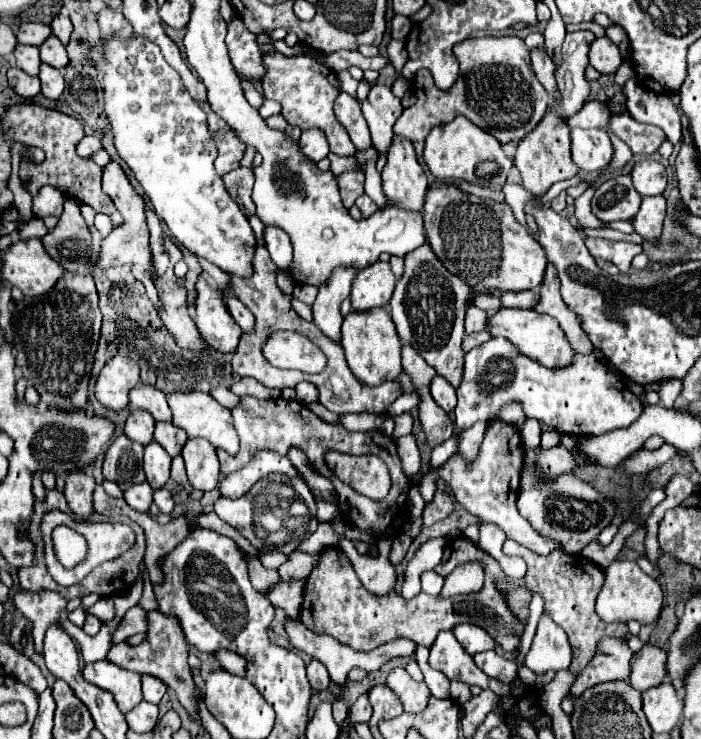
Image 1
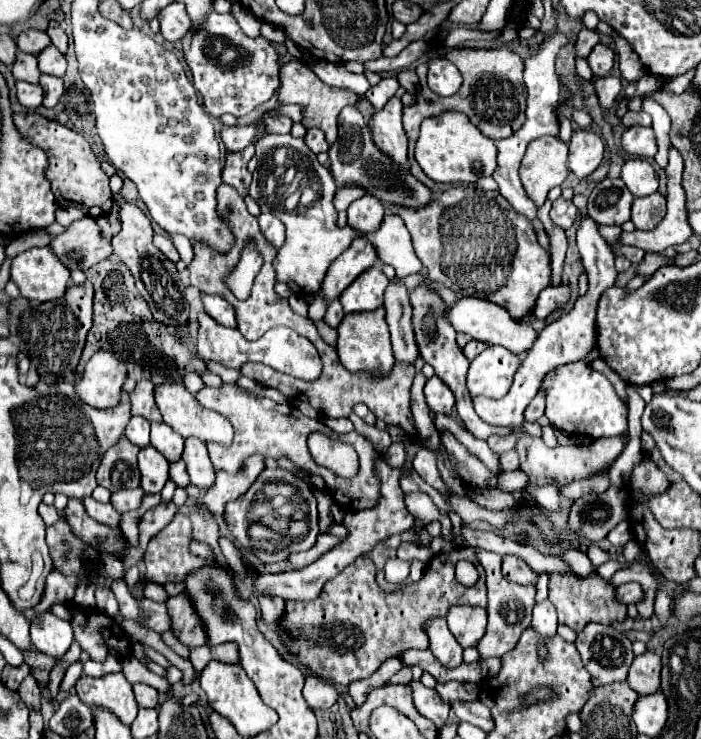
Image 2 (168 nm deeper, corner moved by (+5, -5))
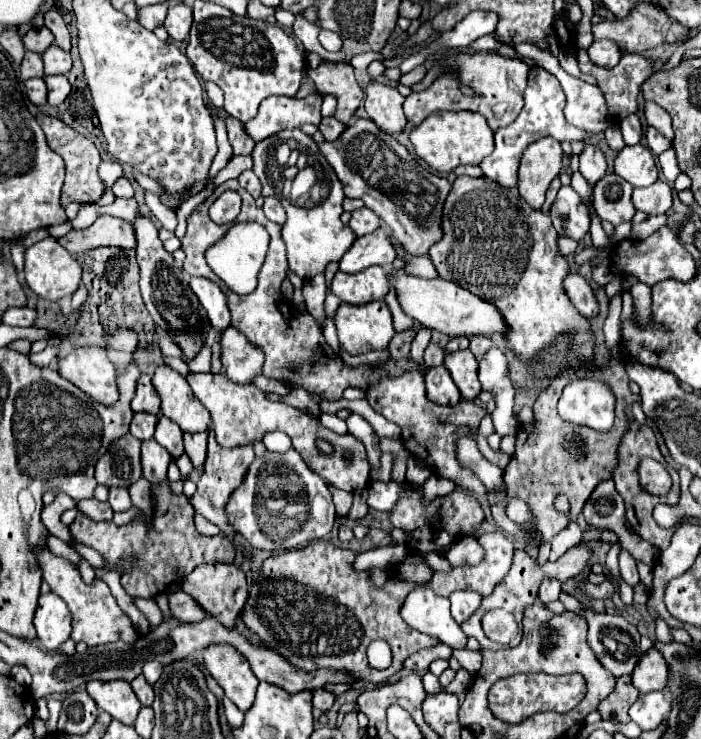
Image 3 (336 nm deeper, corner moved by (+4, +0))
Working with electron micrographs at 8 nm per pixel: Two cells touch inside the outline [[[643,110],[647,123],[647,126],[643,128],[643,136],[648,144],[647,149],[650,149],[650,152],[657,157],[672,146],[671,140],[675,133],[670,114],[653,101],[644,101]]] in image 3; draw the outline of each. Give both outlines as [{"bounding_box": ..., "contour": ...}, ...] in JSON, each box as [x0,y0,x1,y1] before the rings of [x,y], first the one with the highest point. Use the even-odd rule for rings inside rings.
[{"bounding_box":[643,101,675,140],"contour":[[[644,101],[643,110],[647,126],[654,127],[654,129],[657,129],[668,140],[673,140],[675,133],[672,128],[670,114],[653,101]]]},{"bounding_box":[643,126,672,157],"contour":[[[646,126],[643,128],[643,136],[646,138],[646,144],[648,144],[647,149],[650,149],[650,152],[656,157],[672,146],[671,140],[660,134],[654,127]]]}]

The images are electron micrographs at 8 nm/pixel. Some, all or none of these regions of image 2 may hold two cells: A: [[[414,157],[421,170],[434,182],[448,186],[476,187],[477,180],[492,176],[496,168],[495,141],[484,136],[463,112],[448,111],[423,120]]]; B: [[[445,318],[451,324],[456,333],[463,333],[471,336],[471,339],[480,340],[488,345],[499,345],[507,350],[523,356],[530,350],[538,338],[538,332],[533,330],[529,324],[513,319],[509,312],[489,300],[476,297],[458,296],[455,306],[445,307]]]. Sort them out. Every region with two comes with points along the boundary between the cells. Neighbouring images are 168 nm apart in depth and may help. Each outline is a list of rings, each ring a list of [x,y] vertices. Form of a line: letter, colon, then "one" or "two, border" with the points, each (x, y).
A: one
B: one

